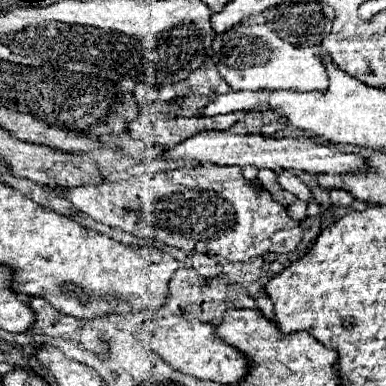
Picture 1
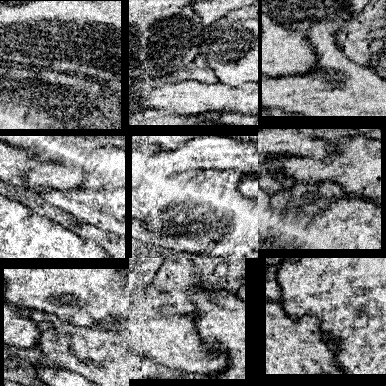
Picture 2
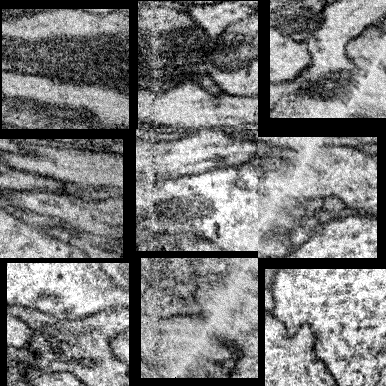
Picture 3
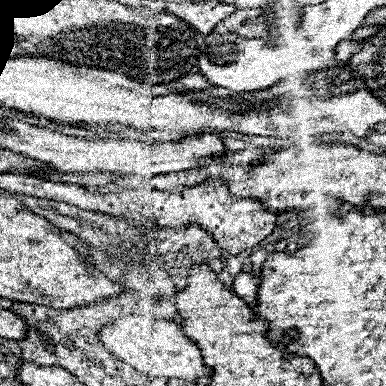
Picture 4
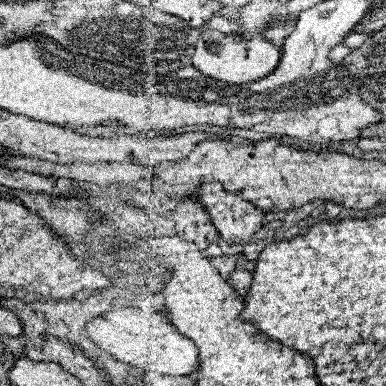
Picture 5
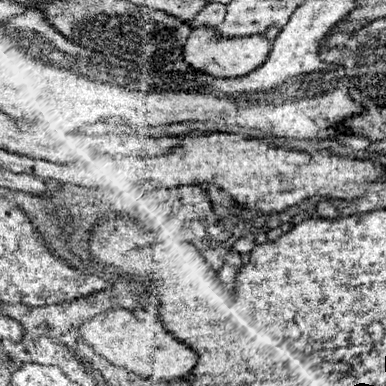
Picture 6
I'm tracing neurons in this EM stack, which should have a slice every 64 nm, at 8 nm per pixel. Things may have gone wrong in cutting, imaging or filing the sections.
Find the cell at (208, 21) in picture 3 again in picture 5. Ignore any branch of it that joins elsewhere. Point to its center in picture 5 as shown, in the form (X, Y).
(195, 10)

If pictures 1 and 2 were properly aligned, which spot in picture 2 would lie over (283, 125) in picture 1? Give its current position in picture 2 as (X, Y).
(282, 110)

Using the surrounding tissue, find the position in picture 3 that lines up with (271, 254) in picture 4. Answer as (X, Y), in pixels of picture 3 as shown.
(263, 249)

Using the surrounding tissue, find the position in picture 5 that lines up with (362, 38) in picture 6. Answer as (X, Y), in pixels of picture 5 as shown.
(366, 42)

